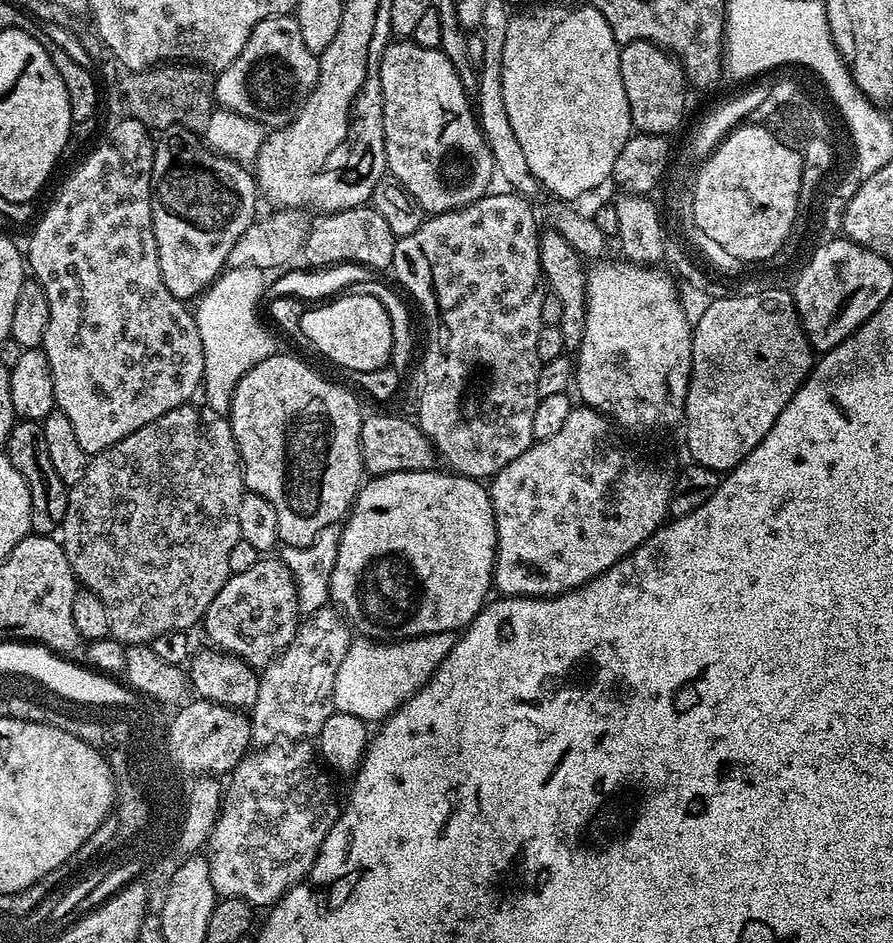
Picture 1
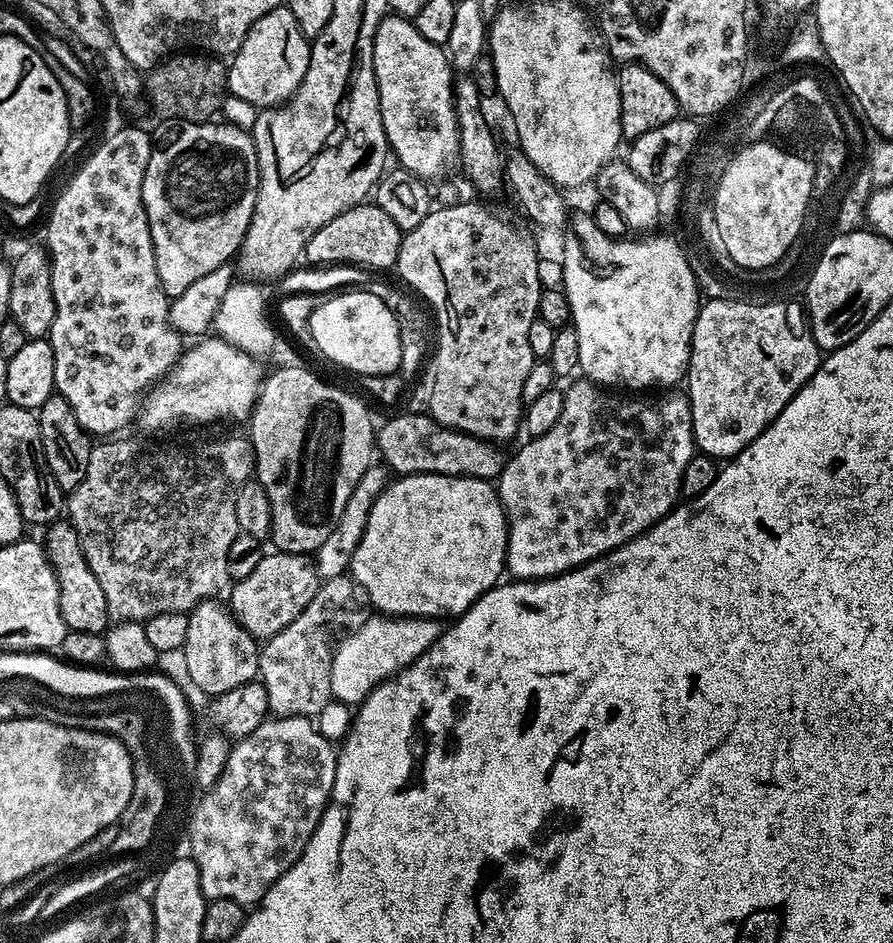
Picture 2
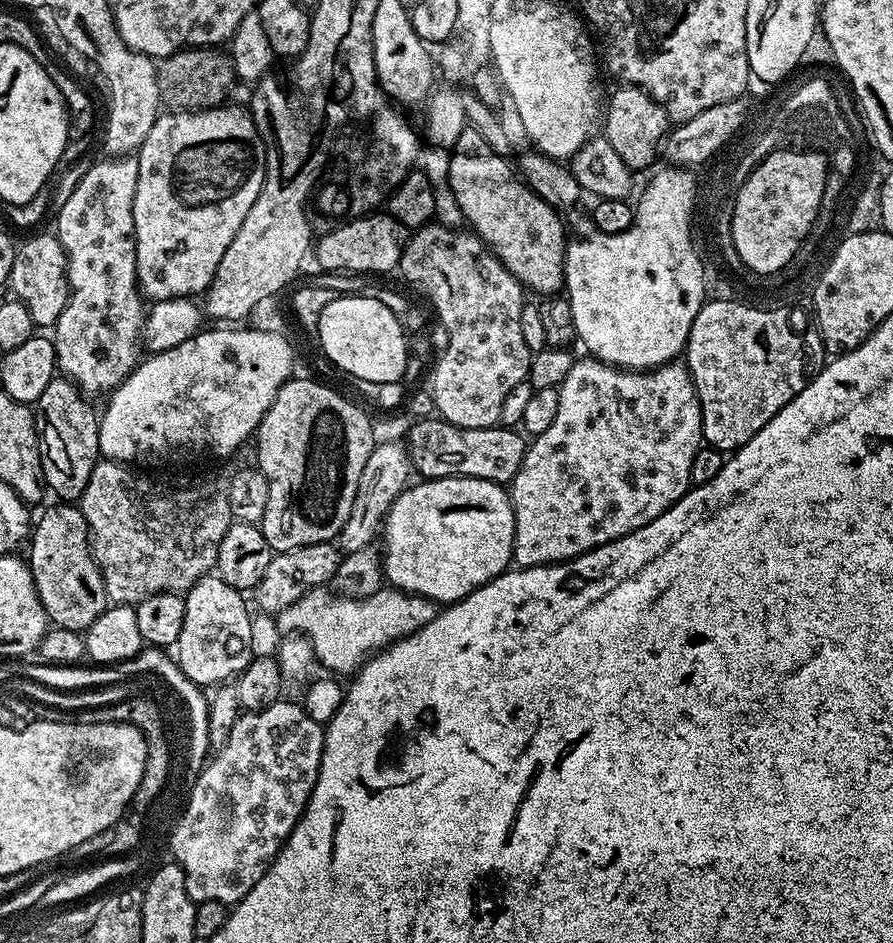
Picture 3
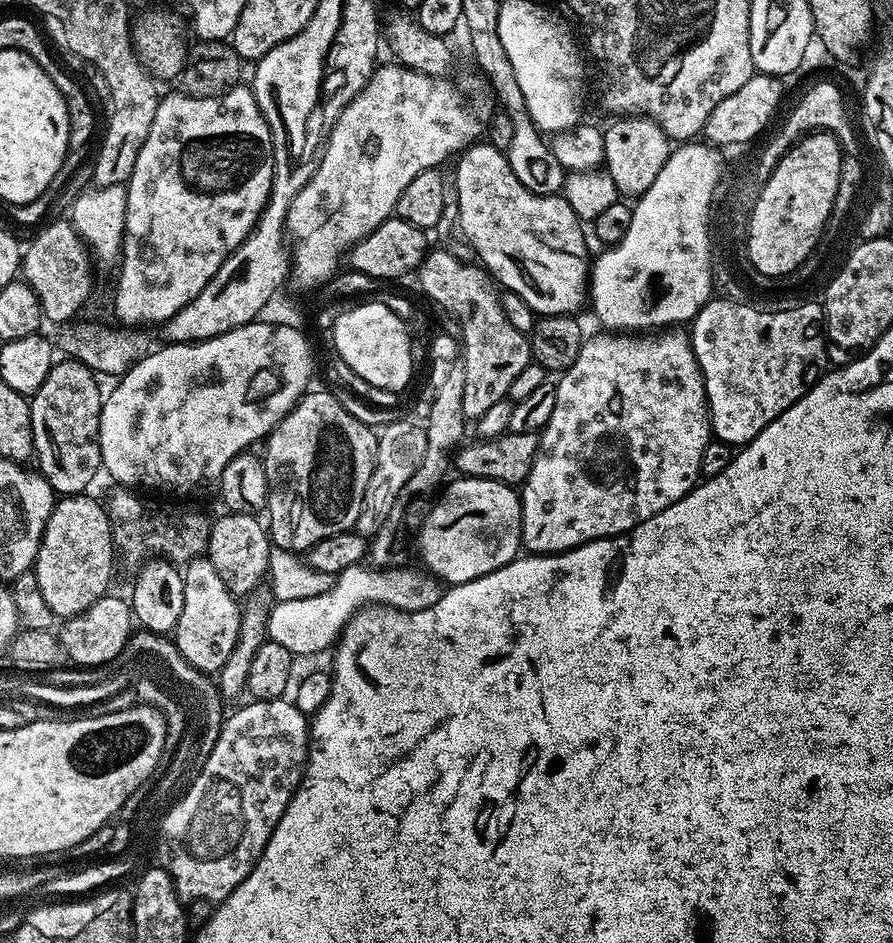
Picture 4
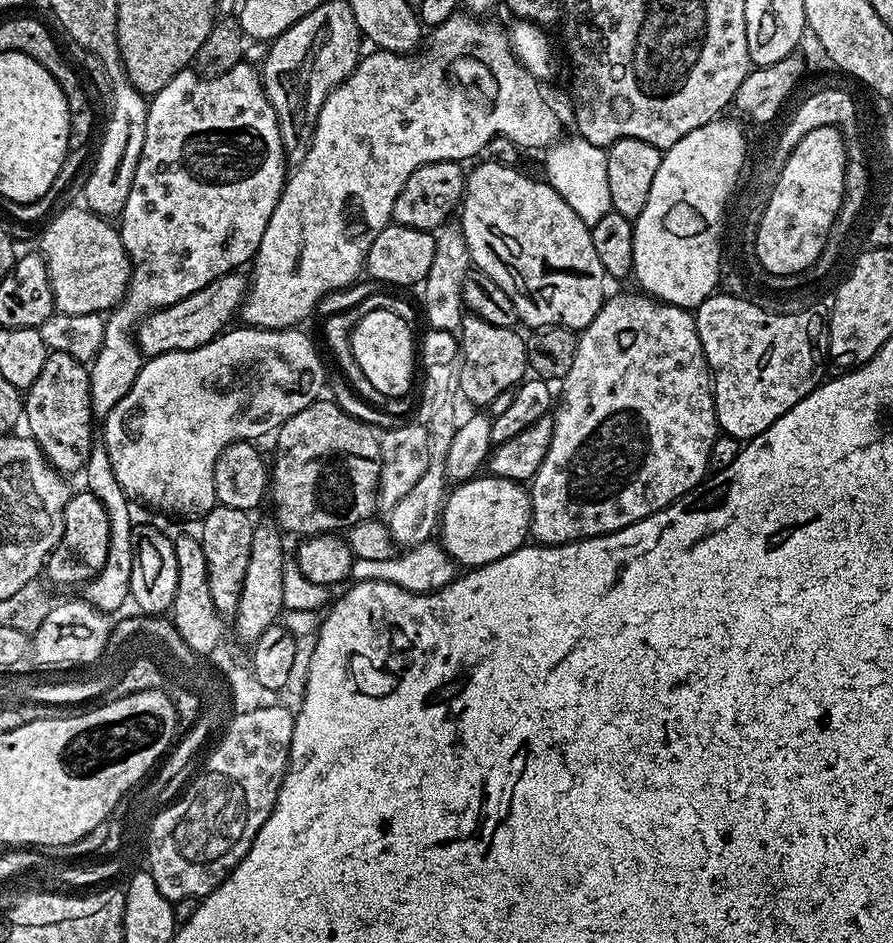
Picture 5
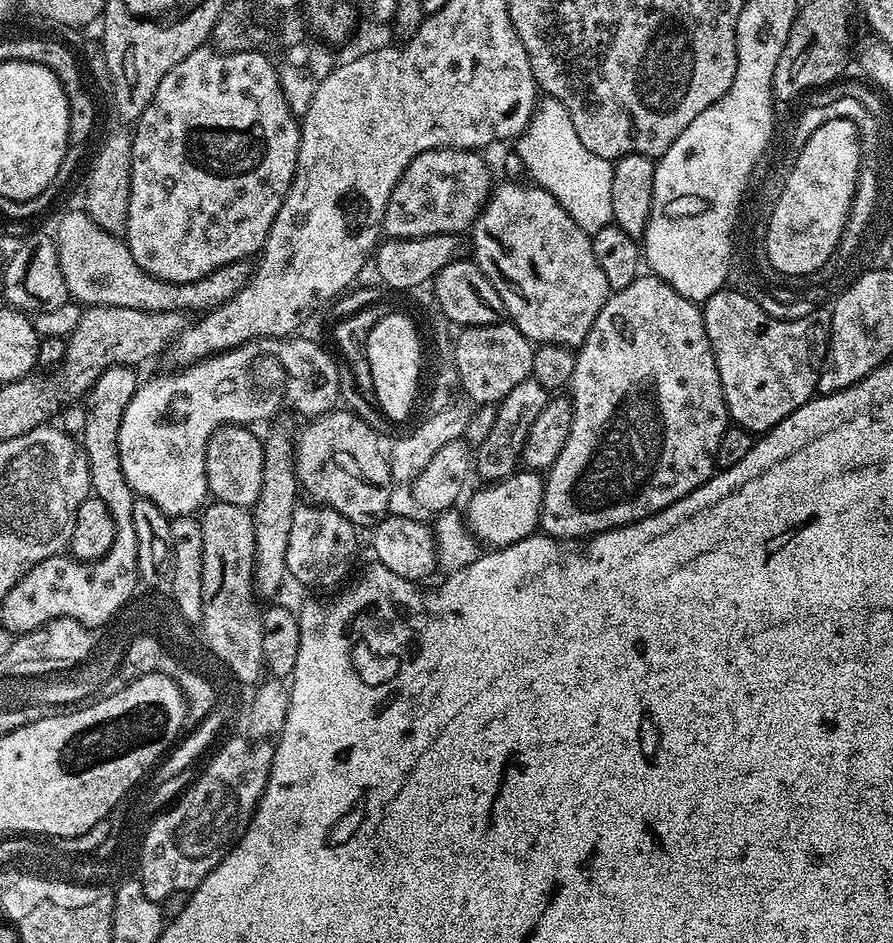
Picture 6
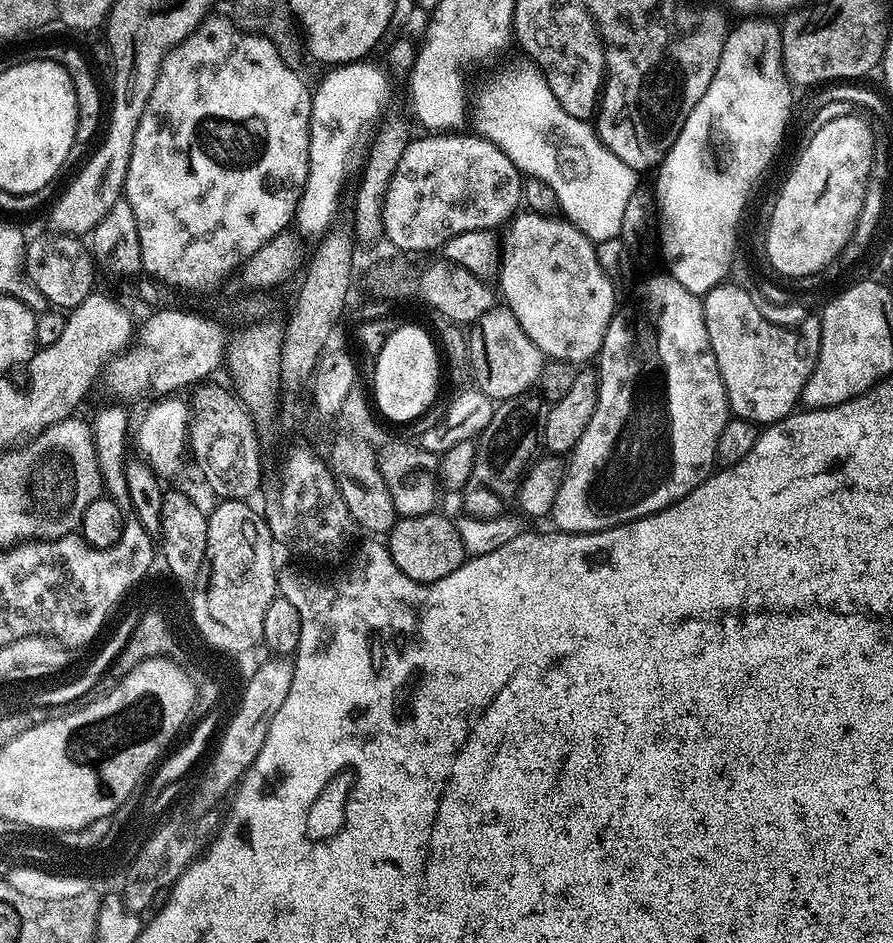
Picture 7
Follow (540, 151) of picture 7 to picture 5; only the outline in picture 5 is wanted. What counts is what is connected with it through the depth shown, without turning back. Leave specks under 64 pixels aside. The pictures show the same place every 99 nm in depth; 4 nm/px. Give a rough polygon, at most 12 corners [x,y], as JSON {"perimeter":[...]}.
{"perimeter":[[564,138],[543,175],[591,226],[612,211],[605,149]]}

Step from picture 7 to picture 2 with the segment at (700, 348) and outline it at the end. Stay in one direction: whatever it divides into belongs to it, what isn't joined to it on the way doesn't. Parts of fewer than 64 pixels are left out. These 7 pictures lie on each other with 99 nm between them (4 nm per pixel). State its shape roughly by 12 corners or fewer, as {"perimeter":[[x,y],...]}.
{"perimeter":[[590,380],[498,477],[513,581],[648,531],[697,451],[683,391]]}

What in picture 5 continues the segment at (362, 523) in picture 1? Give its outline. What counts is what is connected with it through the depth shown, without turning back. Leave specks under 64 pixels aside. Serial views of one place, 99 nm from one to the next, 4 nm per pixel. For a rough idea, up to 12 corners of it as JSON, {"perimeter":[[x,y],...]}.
{"perimeter":[[480,474],[453,488],[438,536],[480,568],[525,547],[532,497]]}

